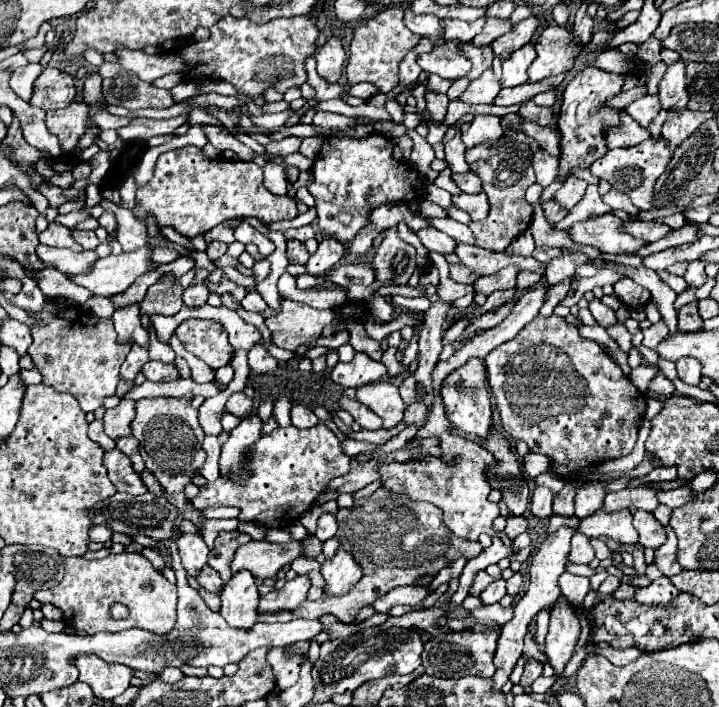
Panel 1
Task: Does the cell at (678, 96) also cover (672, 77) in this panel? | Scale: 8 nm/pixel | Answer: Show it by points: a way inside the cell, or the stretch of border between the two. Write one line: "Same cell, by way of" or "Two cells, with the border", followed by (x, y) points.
Same cell, by way of (679, 86)

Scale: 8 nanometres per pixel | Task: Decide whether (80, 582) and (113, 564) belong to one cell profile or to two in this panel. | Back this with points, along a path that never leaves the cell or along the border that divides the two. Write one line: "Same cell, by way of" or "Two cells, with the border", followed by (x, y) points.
Same cell, by way of (95, 573)

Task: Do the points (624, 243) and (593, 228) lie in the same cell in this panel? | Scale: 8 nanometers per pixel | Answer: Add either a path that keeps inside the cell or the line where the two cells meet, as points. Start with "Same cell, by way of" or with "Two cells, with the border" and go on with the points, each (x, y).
Same cell, by way of (610, 235)

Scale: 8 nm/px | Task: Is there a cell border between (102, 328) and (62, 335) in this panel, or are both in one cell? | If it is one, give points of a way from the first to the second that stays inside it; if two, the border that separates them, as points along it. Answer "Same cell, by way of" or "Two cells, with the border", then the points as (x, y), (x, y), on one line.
Same cell, by way of (83, 337)

